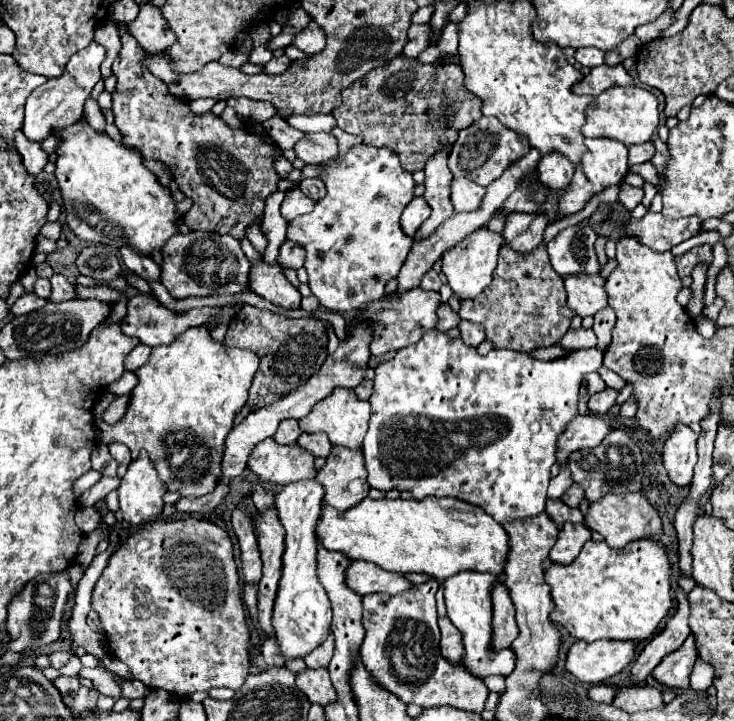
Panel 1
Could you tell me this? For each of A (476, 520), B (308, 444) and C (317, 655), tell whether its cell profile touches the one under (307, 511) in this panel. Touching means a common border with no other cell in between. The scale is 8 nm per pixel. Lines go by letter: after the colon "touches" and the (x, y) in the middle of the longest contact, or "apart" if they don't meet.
A: touches (316, 525)
B: apart
C: touches (317, 646)

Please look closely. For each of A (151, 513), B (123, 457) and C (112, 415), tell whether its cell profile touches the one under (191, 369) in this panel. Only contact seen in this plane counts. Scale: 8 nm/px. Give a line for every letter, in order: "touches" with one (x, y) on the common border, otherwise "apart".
A: touches (154, 467)
B: touches (123, 445)
C: touches (123, 416)

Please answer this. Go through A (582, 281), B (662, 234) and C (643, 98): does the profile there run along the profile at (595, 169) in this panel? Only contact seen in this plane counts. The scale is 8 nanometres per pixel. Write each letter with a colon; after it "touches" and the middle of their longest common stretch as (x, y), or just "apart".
A: apart
B: apart
C: touches (608, 137)

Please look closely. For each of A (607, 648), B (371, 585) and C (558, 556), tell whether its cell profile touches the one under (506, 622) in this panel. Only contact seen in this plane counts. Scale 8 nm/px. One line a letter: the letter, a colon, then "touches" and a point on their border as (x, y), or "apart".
A: apart
B: apart
C: apart

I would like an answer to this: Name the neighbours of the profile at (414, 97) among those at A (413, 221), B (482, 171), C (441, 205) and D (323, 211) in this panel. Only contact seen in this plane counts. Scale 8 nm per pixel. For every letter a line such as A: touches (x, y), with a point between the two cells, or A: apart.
A: apart
B: touches (464, 127)
C: touches (434, 153)
D: touches (393, 151)

